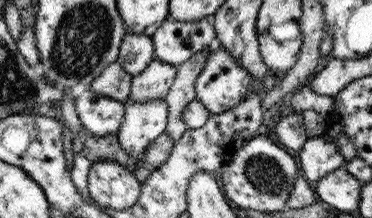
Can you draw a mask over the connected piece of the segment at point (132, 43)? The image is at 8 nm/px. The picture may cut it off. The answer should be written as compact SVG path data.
M131 33L124 36L117 61L123 66L123 70L127 71L127 74L132 74L133 77L138 75L151 64L153 59L155 59L155 51L150 36Z

